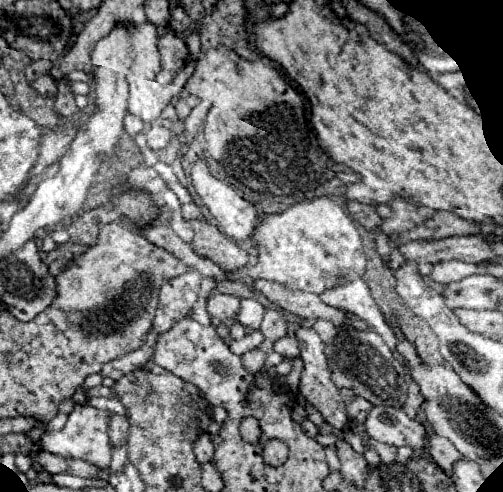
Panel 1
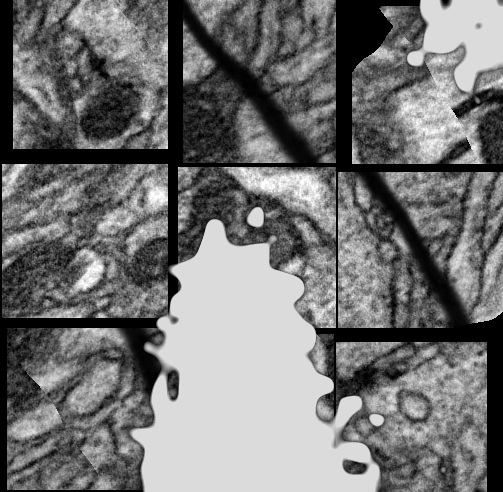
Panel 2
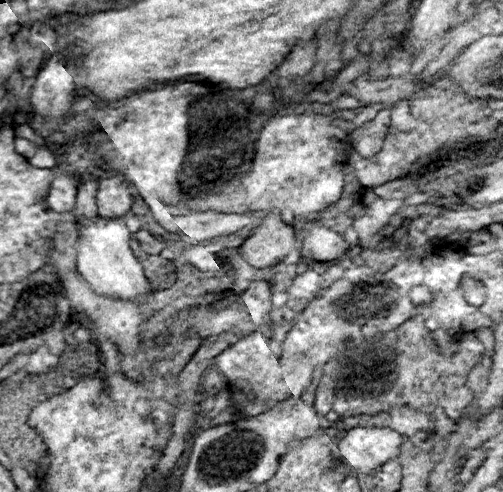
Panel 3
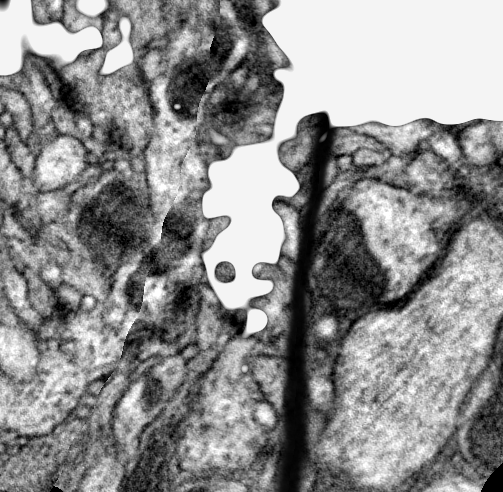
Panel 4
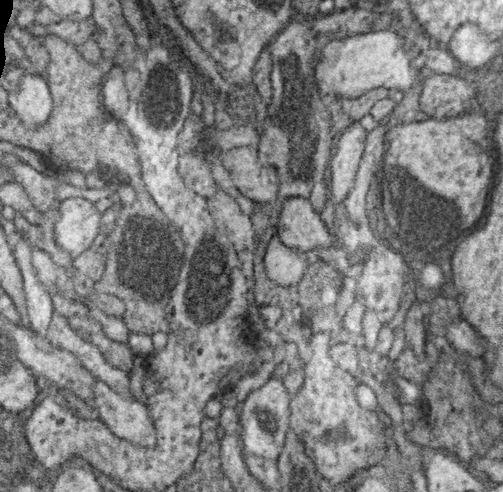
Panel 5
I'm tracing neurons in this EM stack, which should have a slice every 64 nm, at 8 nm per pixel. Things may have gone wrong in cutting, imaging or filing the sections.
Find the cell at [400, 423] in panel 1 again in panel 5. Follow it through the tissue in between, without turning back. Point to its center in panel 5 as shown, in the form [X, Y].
[266, 417]

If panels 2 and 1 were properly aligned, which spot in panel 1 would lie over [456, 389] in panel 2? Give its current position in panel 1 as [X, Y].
[299, 491]

